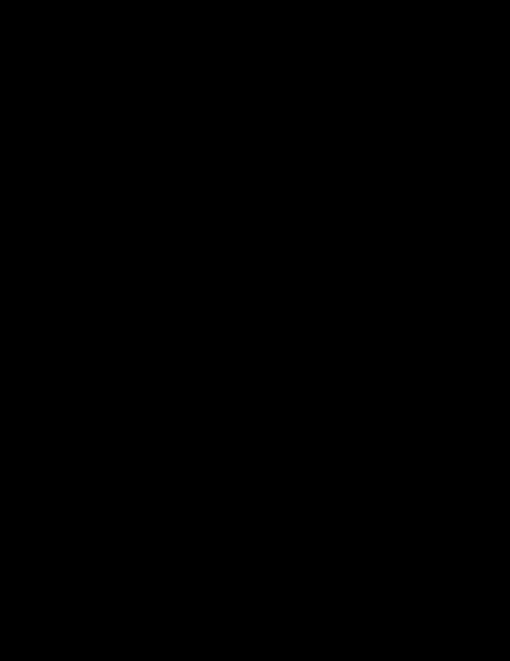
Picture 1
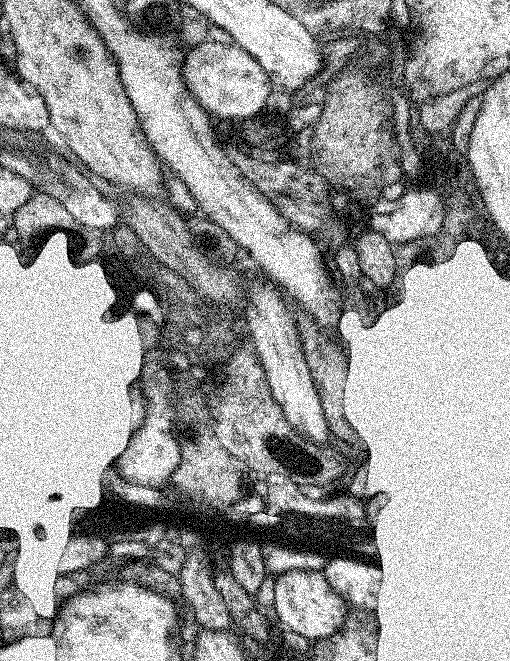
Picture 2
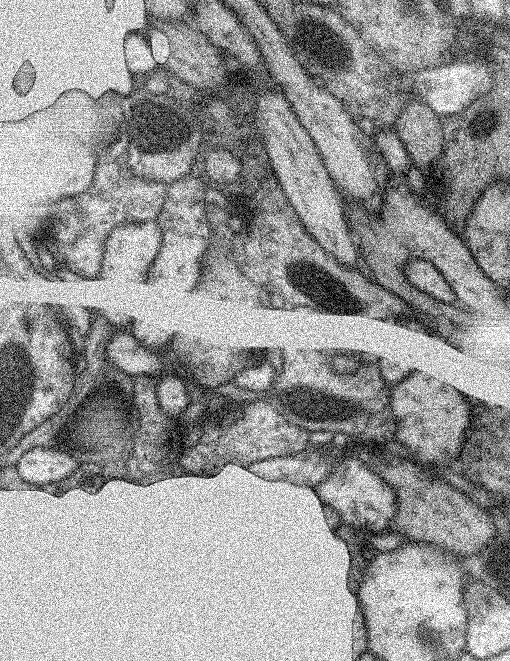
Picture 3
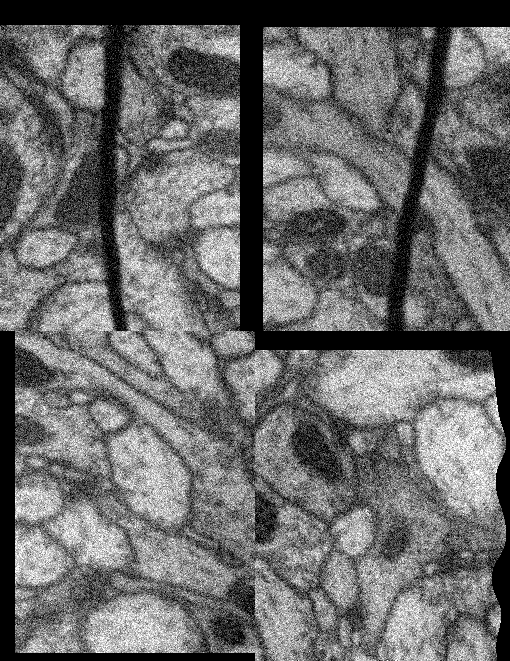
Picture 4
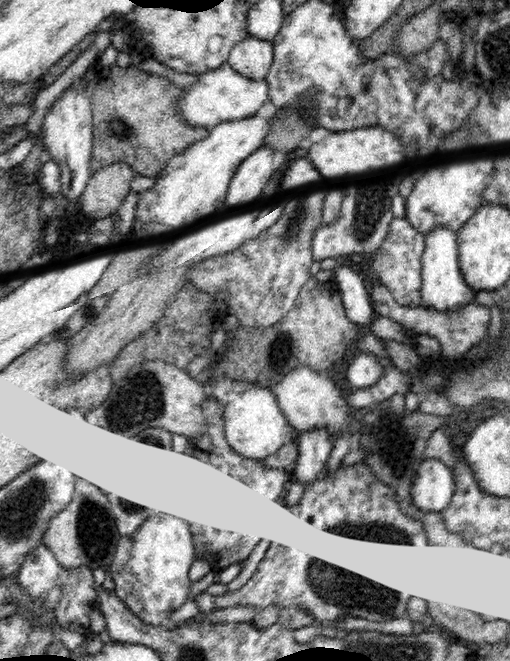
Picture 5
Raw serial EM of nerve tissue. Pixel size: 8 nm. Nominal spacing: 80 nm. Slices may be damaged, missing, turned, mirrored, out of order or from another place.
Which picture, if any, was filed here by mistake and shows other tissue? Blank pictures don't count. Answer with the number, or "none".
none

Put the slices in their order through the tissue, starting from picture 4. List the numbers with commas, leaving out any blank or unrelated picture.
4, 3, 2, 5

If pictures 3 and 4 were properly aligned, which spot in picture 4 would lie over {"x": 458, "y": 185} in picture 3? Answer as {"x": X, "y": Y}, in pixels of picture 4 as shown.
{"x": 372, "y": 610}

